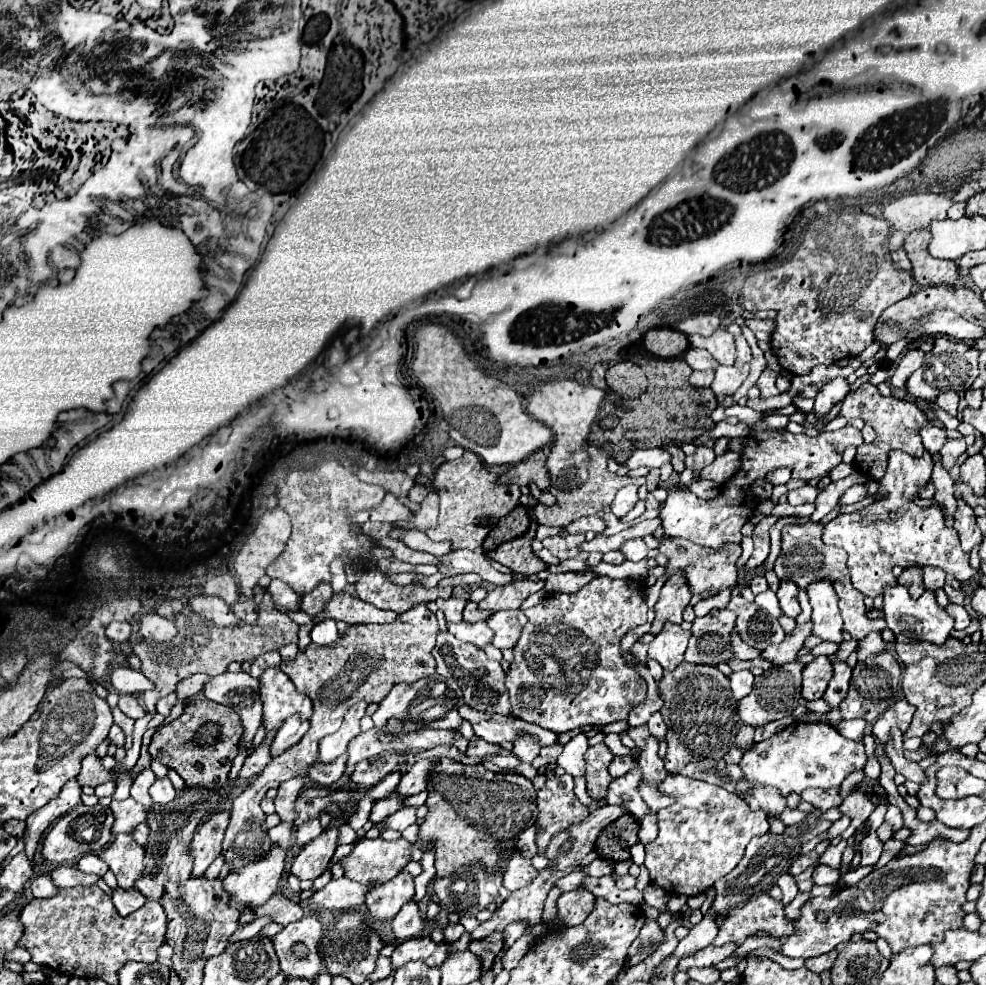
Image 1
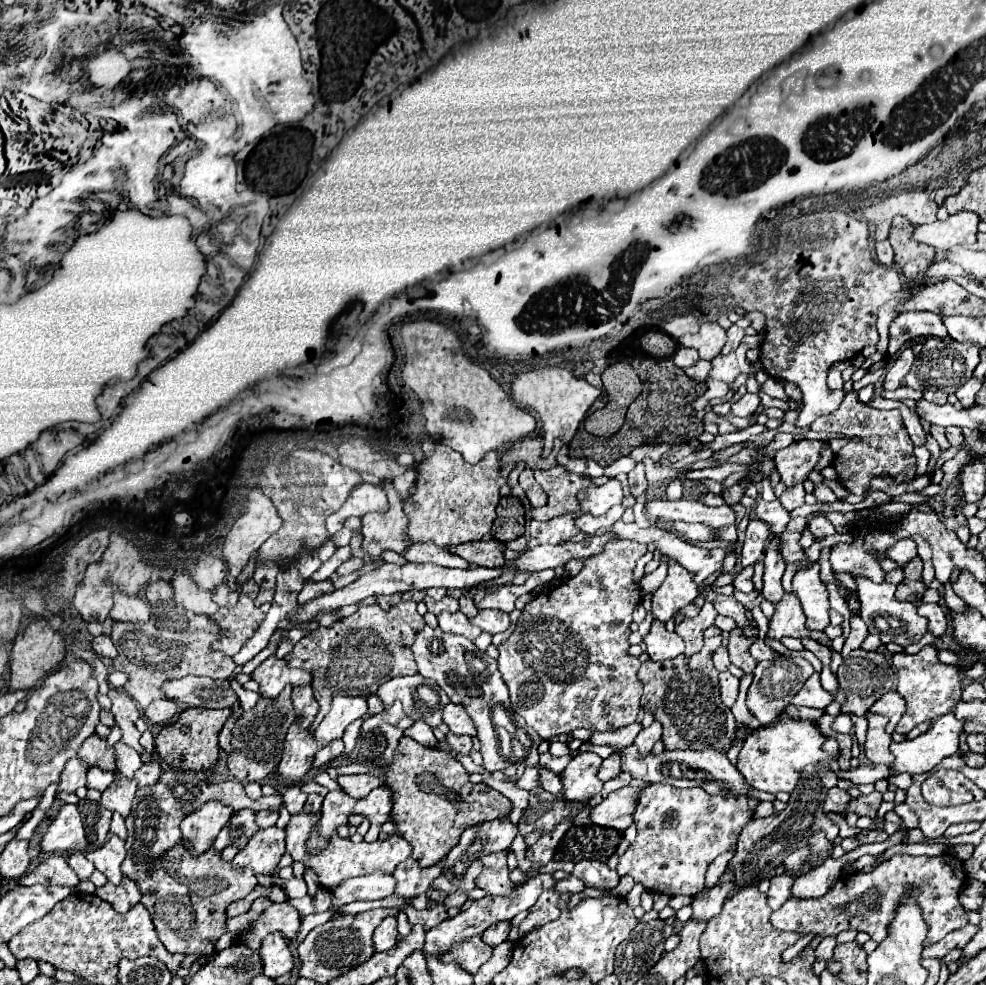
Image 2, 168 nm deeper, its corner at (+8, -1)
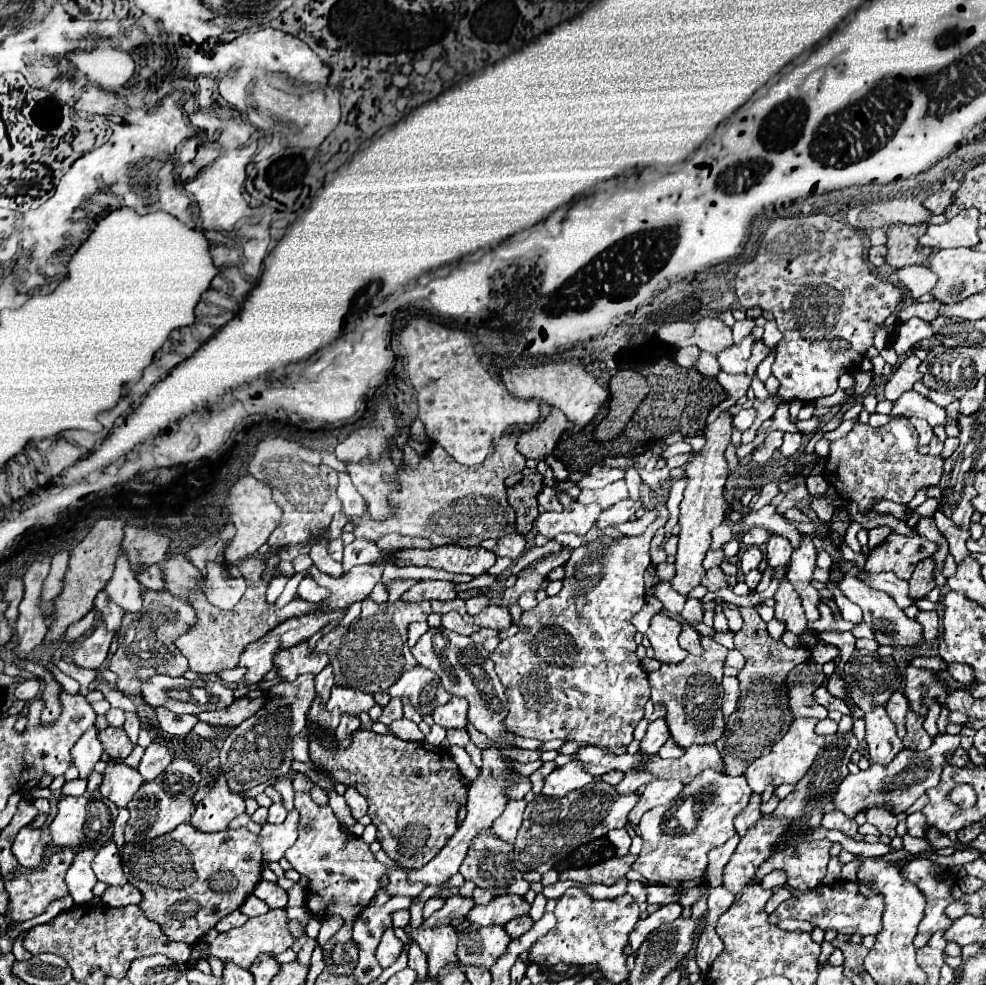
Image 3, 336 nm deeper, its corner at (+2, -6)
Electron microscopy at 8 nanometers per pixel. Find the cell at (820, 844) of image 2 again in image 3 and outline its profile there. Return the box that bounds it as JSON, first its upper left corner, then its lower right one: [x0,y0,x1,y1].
[755,839,831,893]

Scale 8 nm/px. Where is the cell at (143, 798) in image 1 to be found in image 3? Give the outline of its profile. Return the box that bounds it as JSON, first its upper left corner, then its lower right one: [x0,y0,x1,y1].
[123,713,139,745]

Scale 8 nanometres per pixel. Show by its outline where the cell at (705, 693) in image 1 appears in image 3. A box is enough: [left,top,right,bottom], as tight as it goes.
[647,637,727,749]

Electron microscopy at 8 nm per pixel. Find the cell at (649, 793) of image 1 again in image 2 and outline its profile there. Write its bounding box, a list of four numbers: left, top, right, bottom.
[635,722,661,754]

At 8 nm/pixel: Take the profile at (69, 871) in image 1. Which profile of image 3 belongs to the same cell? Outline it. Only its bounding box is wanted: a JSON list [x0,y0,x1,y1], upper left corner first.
[5,849,75,919]

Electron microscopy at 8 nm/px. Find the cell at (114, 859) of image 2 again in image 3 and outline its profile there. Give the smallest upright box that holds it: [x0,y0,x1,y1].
[93,841,127,885]

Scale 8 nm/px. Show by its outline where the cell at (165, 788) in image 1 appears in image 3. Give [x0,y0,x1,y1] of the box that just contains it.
[139,743,171,781]

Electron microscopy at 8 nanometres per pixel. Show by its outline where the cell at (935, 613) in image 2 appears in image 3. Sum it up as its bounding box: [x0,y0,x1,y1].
[915,611,939,641]

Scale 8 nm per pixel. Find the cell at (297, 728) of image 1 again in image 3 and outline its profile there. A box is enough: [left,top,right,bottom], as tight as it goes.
[315,665,333,701]

